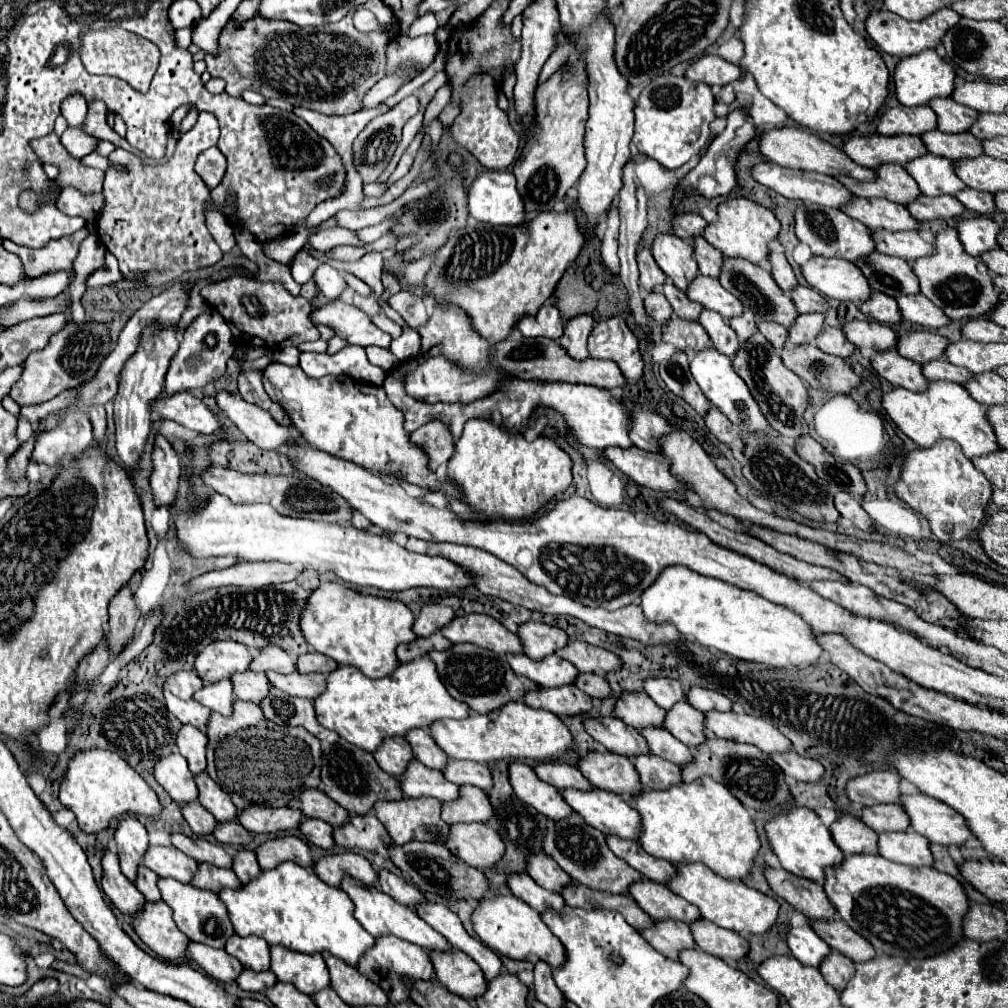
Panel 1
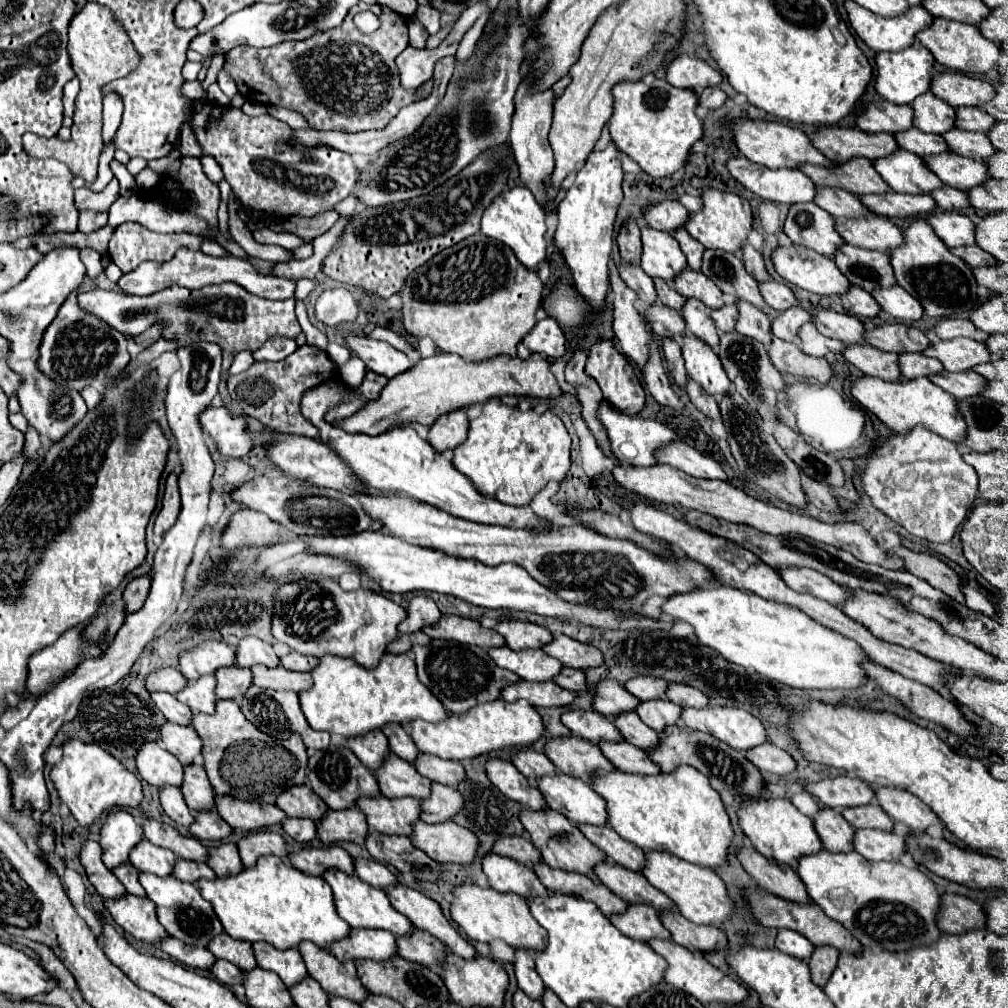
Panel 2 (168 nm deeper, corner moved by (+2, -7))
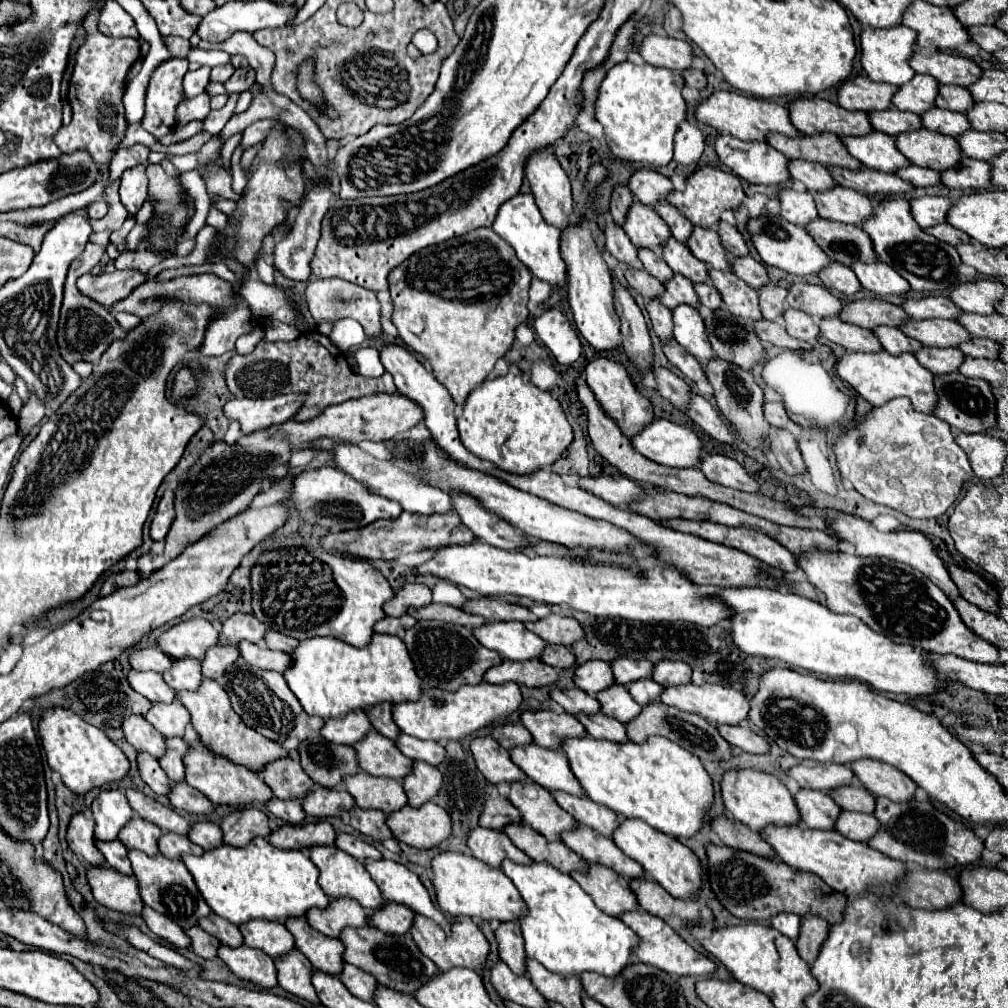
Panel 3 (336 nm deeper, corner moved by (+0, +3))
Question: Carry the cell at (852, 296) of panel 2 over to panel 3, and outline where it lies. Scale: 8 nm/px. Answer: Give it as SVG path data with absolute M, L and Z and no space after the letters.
M832 262L832 266L828 266L828 270L820 272L818 276L828 290L836 290L836 292L846 294L846 296L852 296L852 294L860 292L860 288L862 288L856 274L850 268L840 266L836 262Z

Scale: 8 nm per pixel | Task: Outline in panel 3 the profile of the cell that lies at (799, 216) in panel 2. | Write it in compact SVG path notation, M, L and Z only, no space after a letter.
M784 188L780 192L780 204L782 216L800 228L806 228L810 222L820 218L814 196L810 192L796 192L792 188Z

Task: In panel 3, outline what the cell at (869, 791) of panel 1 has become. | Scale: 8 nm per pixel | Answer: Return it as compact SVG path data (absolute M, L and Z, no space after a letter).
M798 764L792 770L788 770L788 776L794 778L802 788L820 792L832 792L834 788L850 786L856 782L854 772L848 766L840 764L818 764L818 766Z

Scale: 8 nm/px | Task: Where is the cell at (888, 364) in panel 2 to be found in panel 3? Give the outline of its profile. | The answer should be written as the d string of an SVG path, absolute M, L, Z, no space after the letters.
M840 318L820 320L820 330L830 342L840 344L846 350L852 350L852 352L870 352L870 354L874 354L878 350L884 350L880 340L876 338L876 334L872 330L852 326L848 322L840 320Z

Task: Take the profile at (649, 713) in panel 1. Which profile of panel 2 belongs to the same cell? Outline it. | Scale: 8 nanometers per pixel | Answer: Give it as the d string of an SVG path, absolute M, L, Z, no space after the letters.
M600 680L596 684L596 694L592 698L592 706L596 712L604 714L606 718L614 718L620 712L636 710L638 704L640 704L640 700L630 696L630 692L626 692L626 688L614 680Z

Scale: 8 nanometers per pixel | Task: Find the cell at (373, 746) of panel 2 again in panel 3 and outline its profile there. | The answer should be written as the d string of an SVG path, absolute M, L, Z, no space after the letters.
M360 710L356 714L348 714L348 718L340 718L336 722L326 722L324 730L320 734L336 744L356 744L366 738L366 734L372 730L372 724L368 716Z

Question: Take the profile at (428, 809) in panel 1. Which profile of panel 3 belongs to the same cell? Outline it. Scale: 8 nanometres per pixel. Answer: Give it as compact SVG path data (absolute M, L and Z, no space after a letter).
M358 772L354 776L344 778L344 786L354 796L356 806L364 810L374 808L374 810L382 810L384 814L392 814L408 804L400 780L376 778L366 772Z

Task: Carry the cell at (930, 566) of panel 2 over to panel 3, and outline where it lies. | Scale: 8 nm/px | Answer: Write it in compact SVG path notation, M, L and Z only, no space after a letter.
M948 564L948 574L954 580L954 584L958 586L962 598L966 598L968 602L972 602L974 606L978 606L982 610L1000 614L996 590L990 588L980 576L976 576L974 572L970 572L966 568L960 568L956 564Z

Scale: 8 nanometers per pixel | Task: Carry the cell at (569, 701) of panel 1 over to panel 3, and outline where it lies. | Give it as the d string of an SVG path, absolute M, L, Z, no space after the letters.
M504 660L500 666L494 666L484 676L490 684L504 684L504 682L516 682L520 686L528 688L542 688L552 686L558 682L558 670L540 662L512 662Z

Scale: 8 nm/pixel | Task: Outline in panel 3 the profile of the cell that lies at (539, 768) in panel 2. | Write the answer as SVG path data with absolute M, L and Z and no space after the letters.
M500 724L492 730L492 738L506 750L516 746L528 746L532 742L532 734L522 724Z

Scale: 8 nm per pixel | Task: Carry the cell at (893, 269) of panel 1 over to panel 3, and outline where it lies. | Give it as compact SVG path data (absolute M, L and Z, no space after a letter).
M818 218L812 226L808 226L808 234L816 240L816 244L828 254L832 262L852 266L854 262L878 260L870 236L858 226Z

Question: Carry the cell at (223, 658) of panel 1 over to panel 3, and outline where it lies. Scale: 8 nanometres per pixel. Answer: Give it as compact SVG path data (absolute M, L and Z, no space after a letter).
M204 618L184 620L160 636L160 648L170 658L204 658L206 650L220 644L218 630Z

